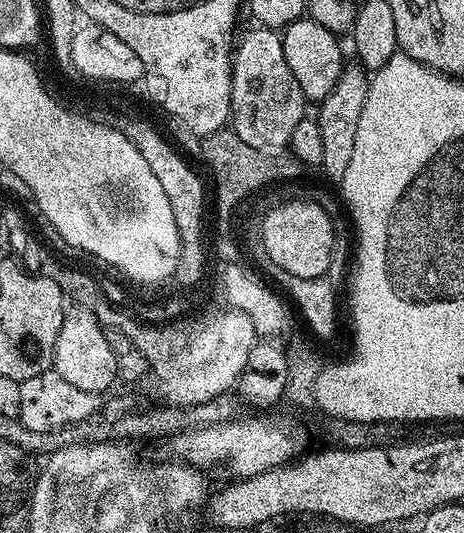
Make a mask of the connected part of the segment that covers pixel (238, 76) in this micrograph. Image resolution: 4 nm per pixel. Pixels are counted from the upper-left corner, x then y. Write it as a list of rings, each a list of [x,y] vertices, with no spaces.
[[[256,26],[253,29],[253,32],[245,34],[241,42],[239,39],[232,58],[232,114],[230,124],[238,134],[238,138],[242,138],[242,142],[246,142],[246,146],[254,146],[254,150],[258,150],[259,152],[271,153],[273,150],[284,150],[288,148],[290,134],[294,134],[294,126],[298,126],[298,122],[305,119],[306,112],[304,112],[304,107],[306,107],[306,101],[302,94],[302,86],[298,86],[298,81],[294,78],[294,74],[290,74],[290,66],[286,66],[286,54],[282,54],[282,42],[280,41],[281,33],[263,26]]]

